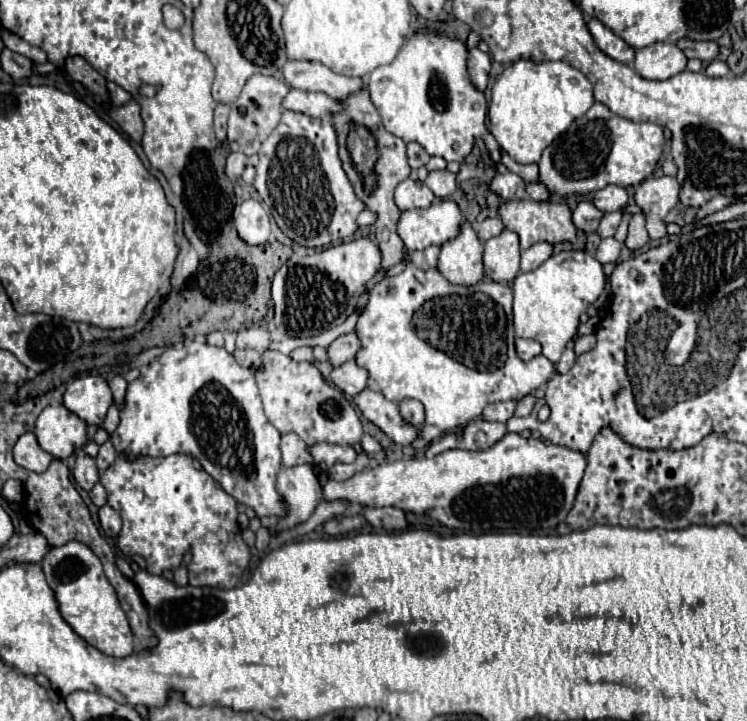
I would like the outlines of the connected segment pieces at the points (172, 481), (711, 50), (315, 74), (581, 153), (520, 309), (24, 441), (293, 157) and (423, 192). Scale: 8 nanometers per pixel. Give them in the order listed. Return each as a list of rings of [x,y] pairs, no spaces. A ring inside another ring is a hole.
[[[117,454],[115,462],[103,472],[99,482],[105,486],[109,506],[123,518],[123,530],[117,538],[117,546],[127,558],[139,554],[145,558],[151,574],[161,574],[163,570],[179,568],[183,556],[191,552],[191,560],[187,564],[191,586],[235,588],[239,584],[241,572],[249,566],[251,552],[241,535],[237,520],[239,512],[235,508],[237,502],[203,468],[197,468],[189,454],[171,454],[165,458],[137,456],[135,460],[129,460],[125,454]]]
[[[681,38],[677,46],[685,52],[687,58],[699,58],[701,62],[711,62],[719,54],[719,46],[715,42],[695,42],[689,38]]]
[[[289,60],[283,68],[285,82],[291,88],[309,90],[309,92],[325,92],[331,98],[343,100],[349,94],[355,94],[363,88],[367,88],[365,78],[349,78],[335,74],[327,66],[319,62],[295,62]]]
[[[595,102],[587,114],[577,118],[551,146],[543,150],[543,156],[539,160],[539,184],[543,184],[553,196],[587,196],[593,194],[607,184],[617,184],[621,188],[637,186],[645,178],[649,178],[661,158],[665,144],[663,128],[653,122],[631,122],[627,118],[621,118],[613,114],[605,104]]]
[[[571,250],[551,256],[537,270],[519,274],[513,280],[515,336],[539,342],[543,356],[551,362],[559,362],[567,342],[577,334],[579,316],[601,296],[603,288],[603,266],[595,260],[593,254],[585,250]]]
[[[25,432],[15,448],[13,448],[13,456],[15,456],[15,462],[31,472],[45,472],[49,462],[53,460],[53,456],[45,450],[41,450],[37,438],[33,432]]]
[[[285,110],[277,128],[269,134],[259,150],[259,166],[253,184],[263,198],[263,202],[271,208],[271,216],[275,218],[277,226],[285,236],[293,242],[307,246],[307,248],[325,248],[335,244],[337,240],[345,240],[355,234],[357,230],[357,216],[365,208],[355,196],[355,190],[341,166],[339,160],[339,144],[337,132],[329,118],[311,118],[307,114],[299,114],[293,110]]]
[[[403,180],[395,188],[395,204],[401,212],[411,208],[427,208],[435,200],[433,192],[419,180]]]

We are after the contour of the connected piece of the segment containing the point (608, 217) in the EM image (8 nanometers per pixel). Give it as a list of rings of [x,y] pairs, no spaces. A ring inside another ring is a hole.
[[[609,212],[609,214],[603,214],[601,224],[599,224],[599,228],[597,228],[597,234],[599,234],[601,238],[613,236],[615,230],[617,230],[617,226],[619,226],[619,222],[621,222],[621,212]]]

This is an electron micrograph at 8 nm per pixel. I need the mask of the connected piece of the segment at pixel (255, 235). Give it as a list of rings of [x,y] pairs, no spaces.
[[[249,198],[235,212],[235,228],[247,244],[265,244],[269,238],[269,216],[257,200]]]

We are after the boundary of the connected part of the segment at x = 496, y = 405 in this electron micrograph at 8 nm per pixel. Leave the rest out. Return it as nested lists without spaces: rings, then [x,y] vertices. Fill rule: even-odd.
[[[507,400],[507,402],[493,402],[483,410],[483,418],[491,420],[491,422],[507,422],[513,416],[515,410],[515,402]]]

